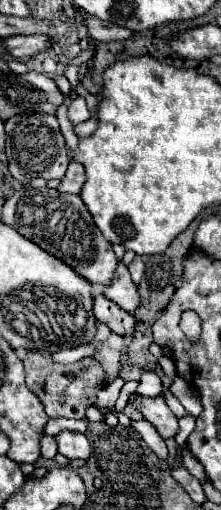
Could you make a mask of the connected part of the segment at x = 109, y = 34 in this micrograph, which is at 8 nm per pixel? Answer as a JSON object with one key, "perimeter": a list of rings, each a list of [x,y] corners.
{"perimeter":[[[86,17],[84,19],[88,33],[94,41],[98,43],[112,43],[112,41],[124,41],[124,39],[132,39],[134,31],[126,31],[126,27],[114,27],[112,23],[106,23],[98,17]]]}

